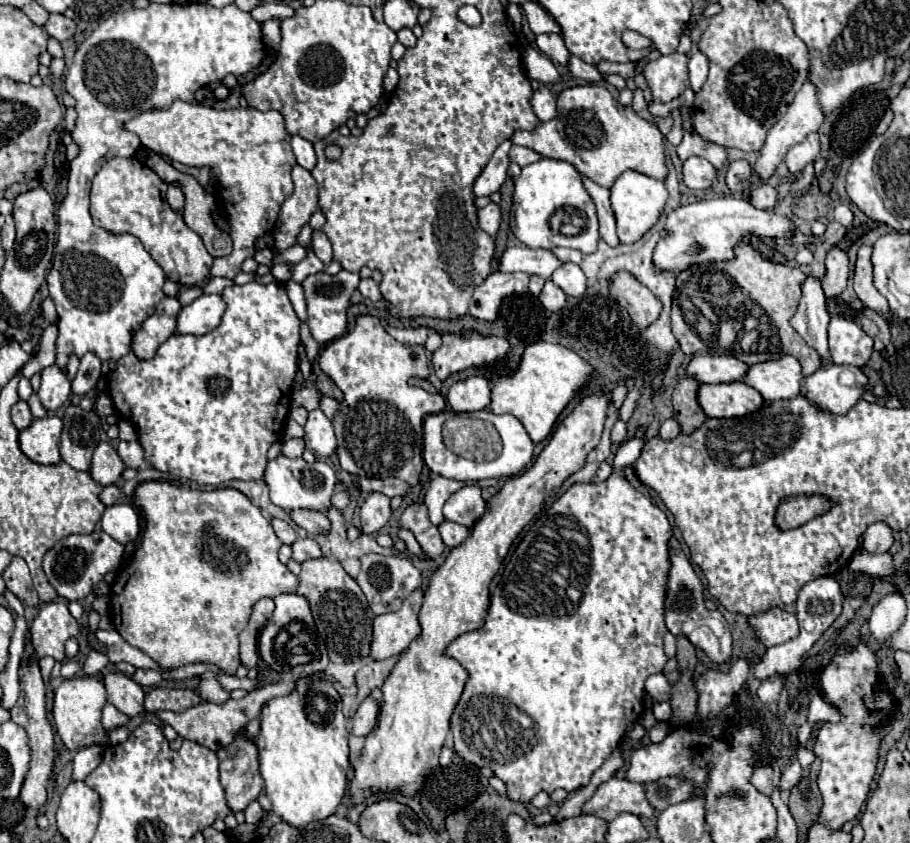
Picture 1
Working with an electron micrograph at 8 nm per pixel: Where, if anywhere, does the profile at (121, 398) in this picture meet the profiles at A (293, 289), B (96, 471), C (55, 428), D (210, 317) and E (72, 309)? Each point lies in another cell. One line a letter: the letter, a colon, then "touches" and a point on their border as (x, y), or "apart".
A: touches (291, 303)
B: apart
C: apart
D: touches (214, 327)
E: touches (123, 356)

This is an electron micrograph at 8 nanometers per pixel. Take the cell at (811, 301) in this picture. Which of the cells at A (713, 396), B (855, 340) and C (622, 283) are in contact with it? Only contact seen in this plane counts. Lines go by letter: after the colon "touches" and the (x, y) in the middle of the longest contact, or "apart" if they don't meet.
A: apart
B: touches (828, 340)
C: apart

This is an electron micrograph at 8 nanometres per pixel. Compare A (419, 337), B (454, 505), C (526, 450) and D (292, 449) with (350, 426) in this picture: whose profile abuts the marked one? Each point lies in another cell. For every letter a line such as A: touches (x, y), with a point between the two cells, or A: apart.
A: touches (396, 339)
B: apart
C: touches (422, 434)
D: apart

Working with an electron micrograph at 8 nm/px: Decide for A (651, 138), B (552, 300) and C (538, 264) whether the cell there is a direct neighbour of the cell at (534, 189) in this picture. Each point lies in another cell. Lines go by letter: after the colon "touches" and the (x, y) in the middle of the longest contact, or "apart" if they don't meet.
A: touches (565, 161)
B: apart
C: touches (534, 248)

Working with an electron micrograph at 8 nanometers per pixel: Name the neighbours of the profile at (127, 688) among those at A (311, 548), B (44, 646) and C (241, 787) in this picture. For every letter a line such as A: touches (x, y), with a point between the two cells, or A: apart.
A: apart
B: apart
C: apart

